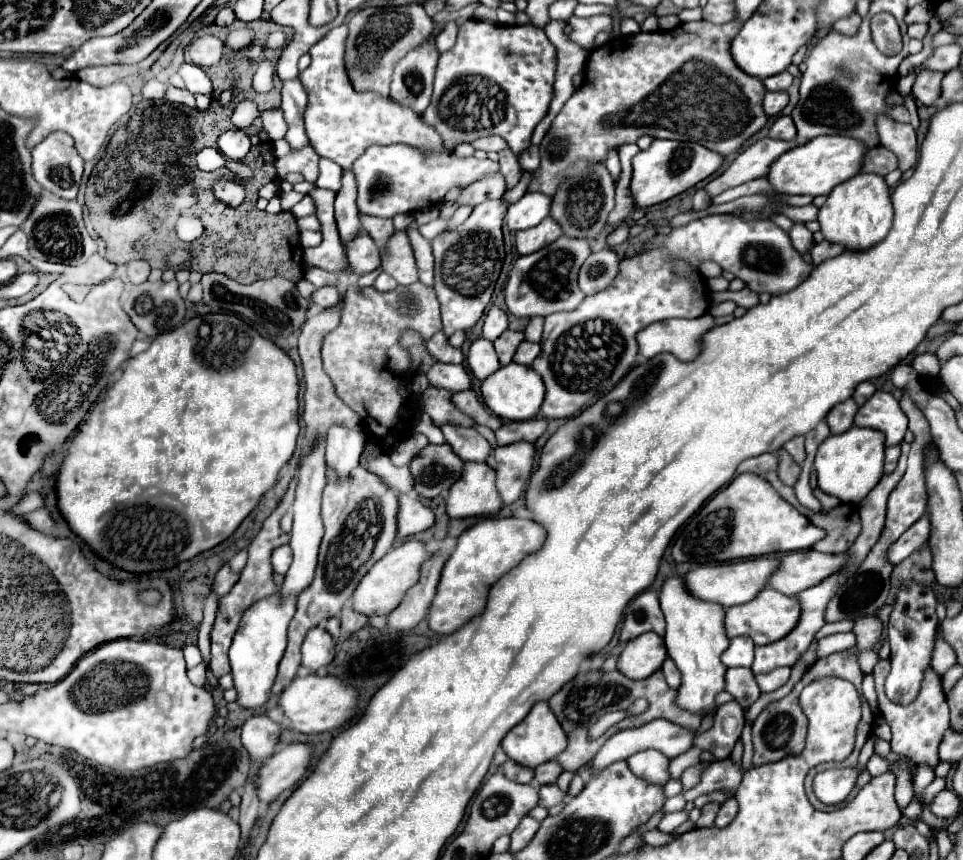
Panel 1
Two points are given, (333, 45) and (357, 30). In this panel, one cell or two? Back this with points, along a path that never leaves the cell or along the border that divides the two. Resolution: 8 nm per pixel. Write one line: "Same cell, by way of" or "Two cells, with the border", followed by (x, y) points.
Two cells, with the border (346, 23), (348, 27), (348, 37), (345, 41), (346, 70), (348, 71), (351, 83), (359, 91), (374, 91), (379, 92), (382, 96), (389, 95)

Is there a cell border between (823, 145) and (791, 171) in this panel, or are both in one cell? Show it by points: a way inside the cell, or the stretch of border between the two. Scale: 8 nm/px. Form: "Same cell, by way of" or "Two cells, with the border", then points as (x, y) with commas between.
Same cell, by way of (791, 166)

